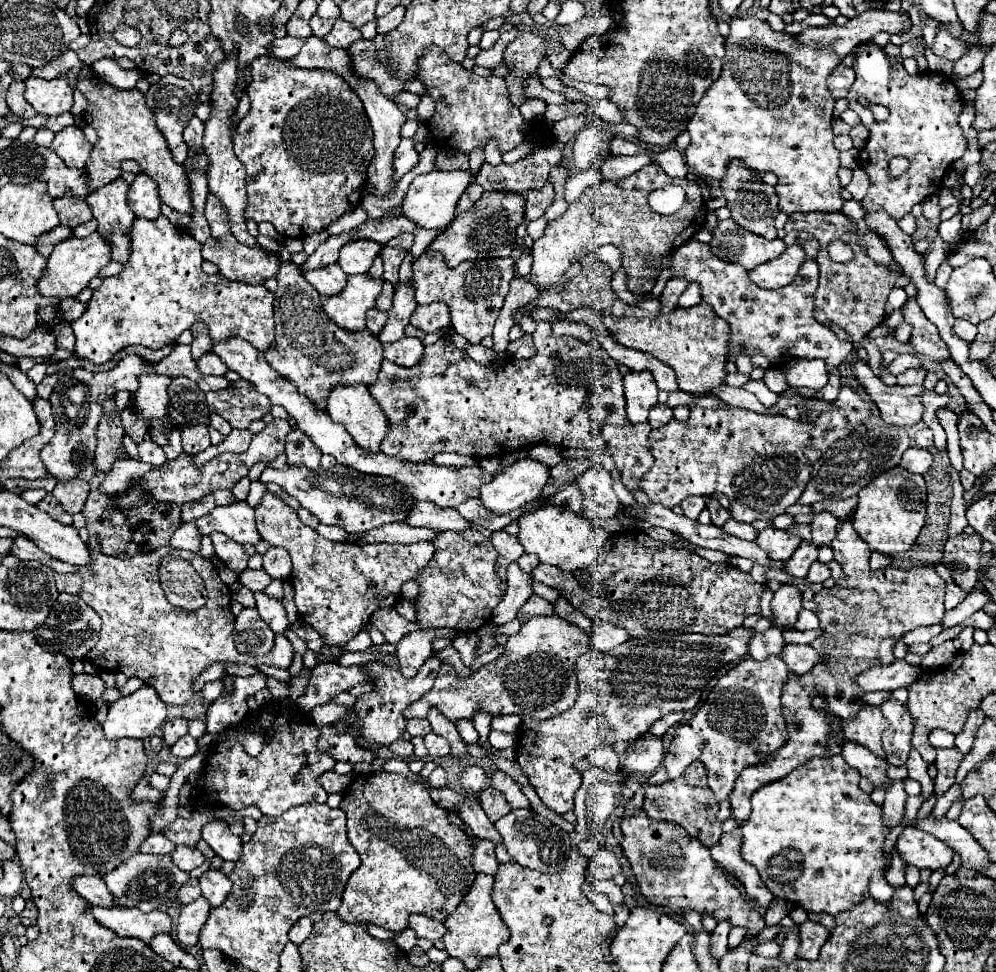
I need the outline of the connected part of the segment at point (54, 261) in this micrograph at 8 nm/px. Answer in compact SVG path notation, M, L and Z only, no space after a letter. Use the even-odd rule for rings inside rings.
M93 232L87 238L71 236L53 248L47 260L47 272L41 276L37 288L43 296L55 296L55 298L77 296L109 262L111 262L111 244L103 236L99 236L99 232Z

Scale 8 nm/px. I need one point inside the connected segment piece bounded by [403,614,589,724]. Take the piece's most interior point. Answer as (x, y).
(535, 676)

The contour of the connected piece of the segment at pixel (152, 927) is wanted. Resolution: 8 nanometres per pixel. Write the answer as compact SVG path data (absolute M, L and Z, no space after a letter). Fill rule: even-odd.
M93 906L93 916L113 930L119 936L131 936L139 938L145 944L151 942L157 934L169 934L173 928L173 920L167 912L151 910L141 912L139 908L99 908Z

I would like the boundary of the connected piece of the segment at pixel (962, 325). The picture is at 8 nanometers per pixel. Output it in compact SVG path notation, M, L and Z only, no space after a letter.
M955 320L955 334L965 342L973 342L977 336L977 326L967 320Z

